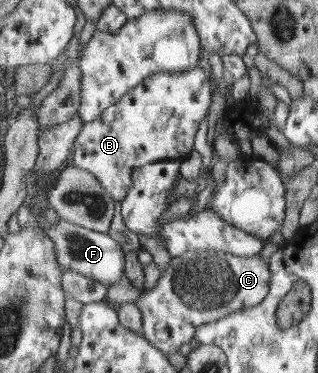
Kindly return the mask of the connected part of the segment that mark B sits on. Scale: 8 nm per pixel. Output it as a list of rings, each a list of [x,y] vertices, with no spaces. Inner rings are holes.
[[[200,67],[148,77],[105,110],[99,119],[84,124],[70,165],[89,171],[115,201],[122,202],[133,189],[134,172],[139,167],[185,158],[192,153],[197,131],[211,111],[213,84]]]

